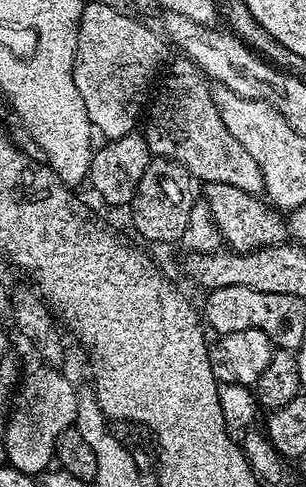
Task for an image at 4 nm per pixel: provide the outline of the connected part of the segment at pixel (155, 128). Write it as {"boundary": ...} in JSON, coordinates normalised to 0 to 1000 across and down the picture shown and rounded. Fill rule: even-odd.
{"boundary":[[[582,117],[582,123],[559,133],[556,148],[549,146],[552,138],[526,156],[523,177],[513,181],[516,197],[510,197],[510,187],[471,244],[471,261],[477,253],[471,275],[493,320],[575,331],[618,355],[624,370],[660,368],[663,378],[771,380],[771,388],[797,388],[814,400],[843,400],[859,390],[850,339],[837,339],[837,331],[824,331],[810,306],[797,306],[797,298],[784,298],[784,290],[771,290],[771,281],[758,281],[758,273],[745,273],[745,257],[732,257],[732,248],[719,248],[719,232],[706,224],[690,172],[673,172],[676,156],[663,152],[644,131],[621,127],[605,117]]]}

